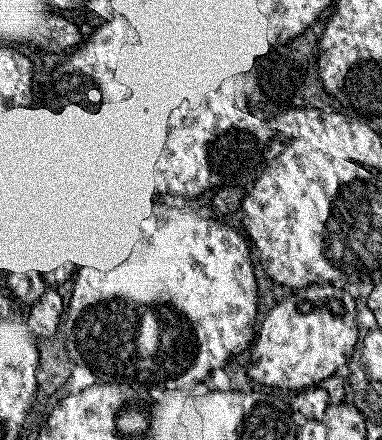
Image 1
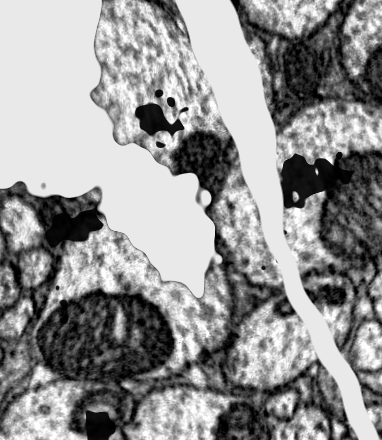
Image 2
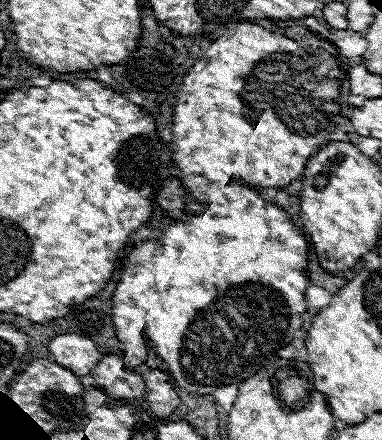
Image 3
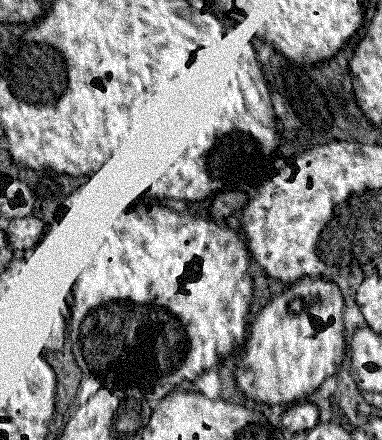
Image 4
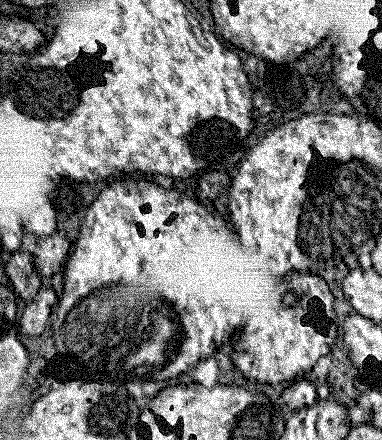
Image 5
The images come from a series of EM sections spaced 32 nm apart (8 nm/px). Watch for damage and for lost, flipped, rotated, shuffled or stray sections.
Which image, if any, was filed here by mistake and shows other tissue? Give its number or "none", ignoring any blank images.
none

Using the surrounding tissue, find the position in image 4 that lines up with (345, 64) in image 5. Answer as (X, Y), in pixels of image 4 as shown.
(364, 84)

